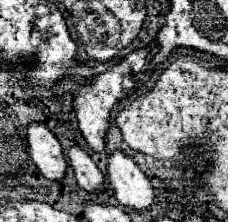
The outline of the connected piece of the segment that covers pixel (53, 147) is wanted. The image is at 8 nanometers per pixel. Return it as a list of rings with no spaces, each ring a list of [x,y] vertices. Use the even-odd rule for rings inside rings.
[[[30,122],[26,128],[30,158],[48,180],[62,180],[66,172],[66,160],[62,156],[62,146],[56,136],[46,128],[46,124]]]

